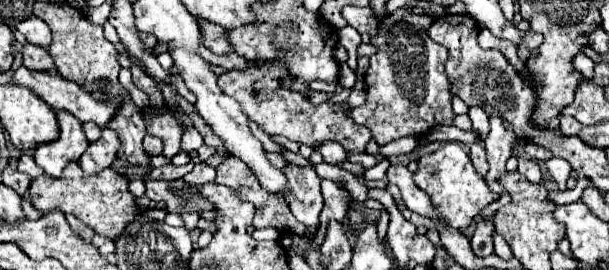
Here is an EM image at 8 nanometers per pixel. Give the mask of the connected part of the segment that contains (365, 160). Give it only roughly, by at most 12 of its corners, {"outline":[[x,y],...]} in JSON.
{"outline":[[350,154],[352,164],[364,170],[372,168],[378,160],[370,154]]}

